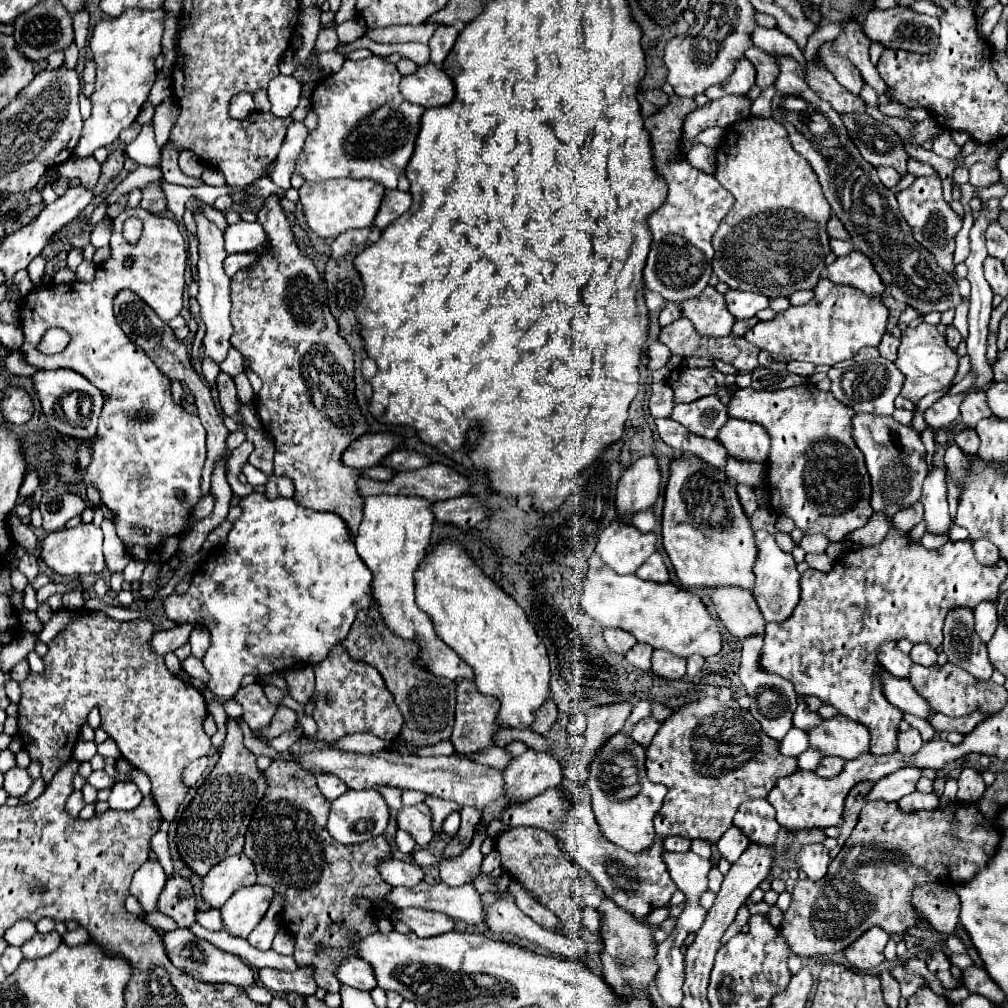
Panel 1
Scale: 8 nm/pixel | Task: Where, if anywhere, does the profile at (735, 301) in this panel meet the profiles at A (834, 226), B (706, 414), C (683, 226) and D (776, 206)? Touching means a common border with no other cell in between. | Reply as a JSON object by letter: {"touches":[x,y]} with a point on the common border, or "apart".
{"A":"apart","B":"apart","C":"apart","D":{"touches":[751,291]}}

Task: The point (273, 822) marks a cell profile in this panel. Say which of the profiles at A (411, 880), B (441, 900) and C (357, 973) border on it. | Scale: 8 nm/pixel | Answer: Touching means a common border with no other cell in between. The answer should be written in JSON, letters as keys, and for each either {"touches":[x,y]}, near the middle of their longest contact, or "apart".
{"A":{"touches":[380,872]},"B":{"touches":[388,893]},"C":{"touches":[338,966]}}

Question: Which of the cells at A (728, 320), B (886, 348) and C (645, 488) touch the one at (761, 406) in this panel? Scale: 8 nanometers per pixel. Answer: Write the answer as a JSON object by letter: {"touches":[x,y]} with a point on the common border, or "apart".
{"A":"apart","B":"apart","C":"apart"}

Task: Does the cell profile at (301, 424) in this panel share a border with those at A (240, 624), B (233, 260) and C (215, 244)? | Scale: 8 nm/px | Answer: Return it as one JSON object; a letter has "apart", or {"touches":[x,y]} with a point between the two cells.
{"A":{"touches":[327,511]},"B":{"touches":[235,272]},"C":{"touches":[229,313]}}

